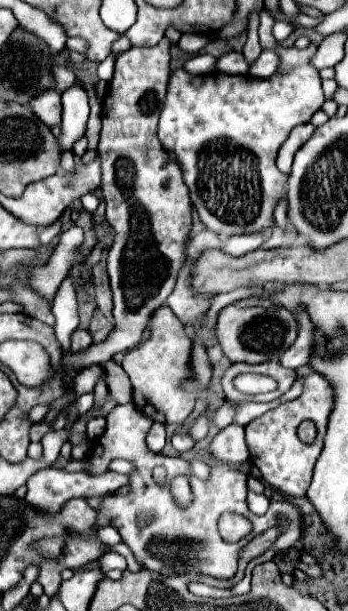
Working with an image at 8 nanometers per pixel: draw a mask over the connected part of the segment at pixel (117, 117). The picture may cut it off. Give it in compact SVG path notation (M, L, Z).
M162 38L160 44L152 48L130 48L116 58L114 76L108 82L102 103L100 144L98 152L102 158L102 192L106 198L106 220L116 232L116 240L108 250L108 276L114 292L114 320L116 326L102 344L92 344L84 352L64 354L64 368L68 372L88 368L92 364L104 364L112 360L116 352L126 352L134 348L142 332L152 320L152 314L166 306L166 298L172 294L178 270L186 262L186 244L192 230L192 202L188 186L182 180L180 166L170 160L164 152L156 128L160 108L166 96L166 84L170 76L170 42Z

